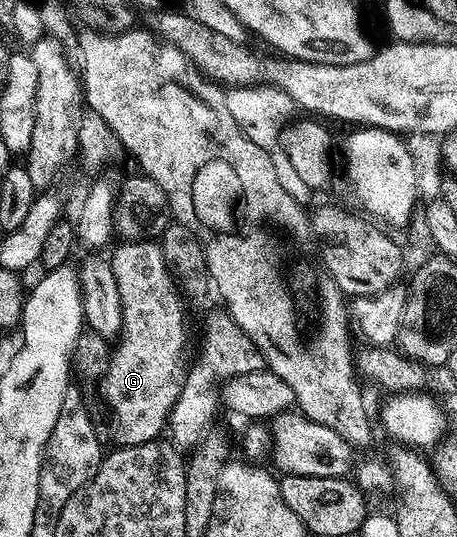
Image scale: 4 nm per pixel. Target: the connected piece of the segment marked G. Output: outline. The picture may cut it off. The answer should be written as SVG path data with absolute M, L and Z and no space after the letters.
M123 240L120 243L109 261L117 280L117 292L121 294L123 333L117 342L119 347L115 346L110 355L107 373L101 379L103 398L108 411L115 404L149 404L147 410L141 406L123 406L123 420L131 426L127 440L139 440L141 428L147 424L145 440L153 442L168 425L165 408L175 404L182 390L184 375L180 351L183 349L182 311L185 309L185 298L175 291L172 271L158 241Z

